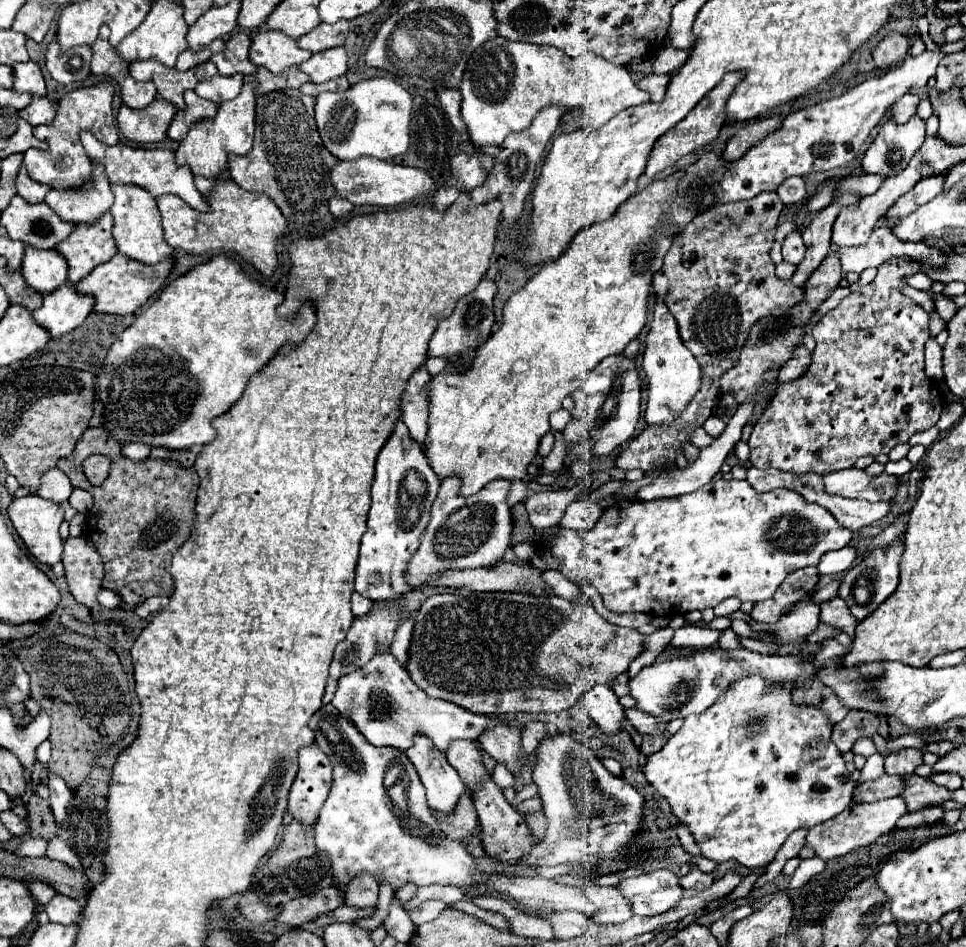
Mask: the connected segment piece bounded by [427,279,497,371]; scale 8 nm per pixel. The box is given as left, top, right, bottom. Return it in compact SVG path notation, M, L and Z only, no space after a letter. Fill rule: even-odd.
M483 279L477 289L469 295L465 295L451 317L441 319L431 341L429 341L429 349L427 355L429 357L443 357L449 365L457 367L459 371L467 369L475 357L475 349L479 349L491 335L491 327L495 323L495 315L493 315L493 297L497 293L497 287L493 281Z

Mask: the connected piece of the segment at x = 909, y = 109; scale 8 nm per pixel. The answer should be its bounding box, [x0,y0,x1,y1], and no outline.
[889,93,919,123]

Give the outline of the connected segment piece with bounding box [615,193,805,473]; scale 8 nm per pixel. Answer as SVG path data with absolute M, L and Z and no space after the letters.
M761 193L749 201L715 205L697 215L685 231L675 237L664 257L663 269L653 275L653 293L665 301L677 321L681 341L699 361L703 389L675 425L649 425L633 437L615 457L615 467L649 473L675 463L677 453L689 443L693 431L713 413L721 389L719 377L725 369L737 365L749 329L761 321L761 317L769 317L773 309L789 309L789 305L799 305L805 299L803 289L791 281L789 285L777 281L775 265L769 259L781 209L783 203L777 193Z

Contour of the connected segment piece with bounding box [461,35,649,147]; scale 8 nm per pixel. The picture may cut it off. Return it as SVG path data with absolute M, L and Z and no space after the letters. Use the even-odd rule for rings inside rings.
M499 35L473 51L463 73L461 93L461 117L477 147L501 145L509 133L527 129L539 109L551 103L567 109L585 109L589 129L597 129L625 107L649 101L649 93L631 79L623 65L607 63L593 53L581 59L581 65L573 65L563 61L563 53L557 47L505 41Z

